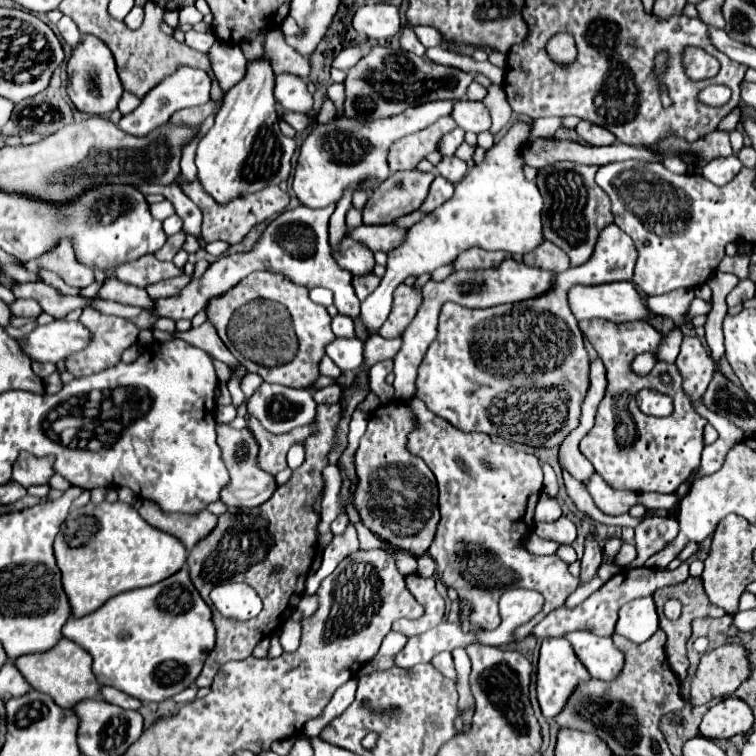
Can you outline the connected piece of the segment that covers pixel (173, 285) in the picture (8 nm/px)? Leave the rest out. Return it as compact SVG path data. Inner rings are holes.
M180 274L180 276L172 278L172 280L164 280L164 282L158 282L158 284L154 284L154 286L148 286L146 292L148 292L148 296L150 296L152 300L154 300L154 298L162 298L162 296L174 296L174 294L180 292L190 280L192 280L192 276Z

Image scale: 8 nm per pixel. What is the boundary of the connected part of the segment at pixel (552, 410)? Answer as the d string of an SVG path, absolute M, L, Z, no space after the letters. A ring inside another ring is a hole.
M610 224L598 236L590 260L582 266L560 272L558 290L554 290L554 294L546 294L546 298L494 308L464 308L460 304L446 302L440 310L440 334L430 344L418 372L418 398L422 398L436 416L448 420L462 432L484 432L488 436L500 436L534 448L554 448L562 444L562 440L580 424L580 408L590 388L588 352L584 348L578 320L568 304L568 290L576 284L598 286L630 280L636 256L638 252L634 250L634 242L630 242L618 226Z

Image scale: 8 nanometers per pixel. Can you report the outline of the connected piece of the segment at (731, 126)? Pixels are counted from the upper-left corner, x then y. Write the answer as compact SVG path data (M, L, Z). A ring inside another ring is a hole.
M734 108L722 122L720 122L720 130L722 132L732 132L732 130L736 130L736 126L738 126L738 108Z

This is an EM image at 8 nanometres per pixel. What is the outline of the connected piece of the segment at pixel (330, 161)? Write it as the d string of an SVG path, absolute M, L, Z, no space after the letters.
M436 100L418 106L406 108L402 114L384 118L378 122L354 122L352 118L332 118L330 124L312 124L310 136L304 138L300 146L300 156L294 170L292 190L300 204L310 208L322 208L330 202L338 202L342 198L344 188L358 186L362 178L378 178L378 182L386 180L390 174L386 156L390 146L408 136L412 132L424 130L434 124L438 118L452 114L452 108L458 100Z

